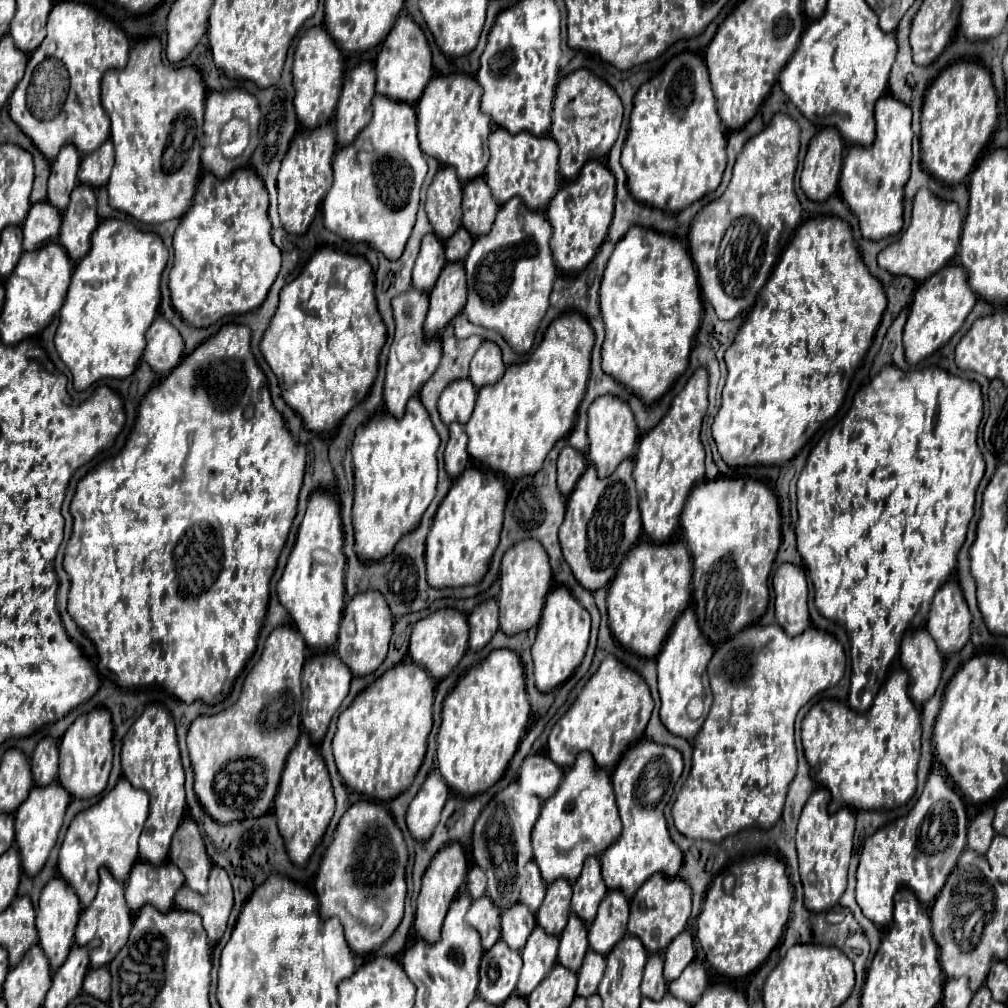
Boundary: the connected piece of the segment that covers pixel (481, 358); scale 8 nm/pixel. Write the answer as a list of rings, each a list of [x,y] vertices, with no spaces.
[[[483,342],[477,354],[471,360],[469,380],[475,388],[483,388],[487,384],[495,384],[503,378],[505,366],[501,360],[501,350],[493,342]]]

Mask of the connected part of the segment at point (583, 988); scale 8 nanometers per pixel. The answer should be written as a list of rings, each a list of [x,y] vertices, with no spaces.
[[[589,950],[583,960],[583,968],[579,970],[579,986],[577,996],[593,996],[605,972],[605,956]]]

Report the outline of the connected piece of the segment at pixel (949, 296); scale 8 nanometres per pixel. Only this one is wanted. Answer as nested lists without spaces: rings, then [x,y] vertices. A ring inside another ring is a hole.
[[[957,264],[945,266],[935,276],[925,280],[915,292],[911,312],[909,312],[905,330],[903,330],[905,360],[909,364],[915,364],[915,362],[927,358],[929,354],[933,354],[935,350],[939,350],[941,346],[945,346],[951,340],[951,336],[963,326],[963,322],[969,316],[969,312],[973,310],[975,302],[977,302],[977,296],[967,284],[967,274]]]

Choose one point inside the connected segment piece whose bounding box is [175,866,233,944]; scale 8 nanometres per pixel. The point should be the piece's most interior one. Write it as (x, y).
(214, 907)

